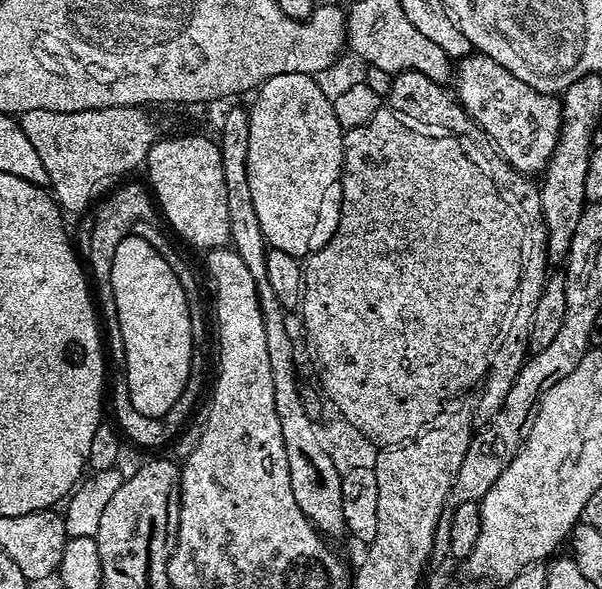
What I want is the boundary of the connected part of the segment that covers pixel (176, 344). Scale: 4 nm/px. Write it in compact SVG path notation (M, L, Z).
M136 232L125 236L115 249L110 268L114 304L117 306L115 325L120 325L120 342L124 345L124 374L130 400L144 418L160 418L170 412L182 396L190 376L194 349L194 333L186 293L178 276L170 268L165 255L155 250Z

